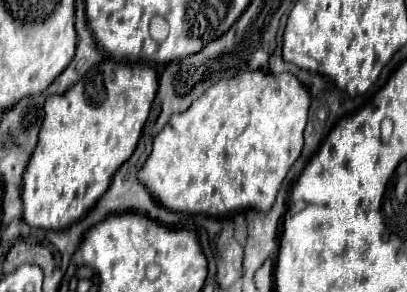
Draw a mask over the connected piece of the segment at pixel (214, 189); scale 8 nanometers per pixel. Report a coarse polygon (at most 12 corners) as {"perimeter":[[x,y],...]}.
{"perimeter":[[292,74],[220,80],[138,180],[172,212],[268,212],[302,152]]}

